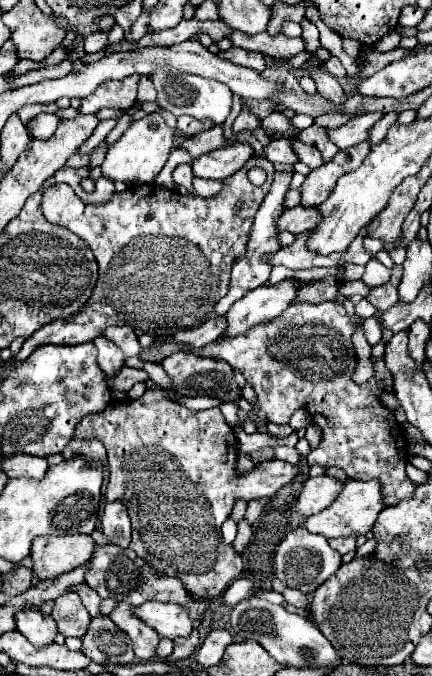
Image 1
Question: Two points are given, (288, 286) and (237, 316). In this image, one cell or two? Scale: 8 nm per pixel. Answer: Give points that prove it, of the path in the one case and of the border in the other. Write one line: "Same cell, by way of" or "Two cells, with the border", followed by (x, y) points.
Same cell, by way of (243, 309)

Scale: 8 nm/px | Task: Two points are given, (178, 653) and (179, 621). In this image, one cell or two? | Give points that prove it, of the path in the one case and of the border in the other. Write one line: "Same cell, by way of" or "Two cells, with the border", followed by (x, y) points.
Two cells, with the border (173, 640), (180, 637), (188, 637), (188, 635), (191, 635), (192, 631), (196, 627)

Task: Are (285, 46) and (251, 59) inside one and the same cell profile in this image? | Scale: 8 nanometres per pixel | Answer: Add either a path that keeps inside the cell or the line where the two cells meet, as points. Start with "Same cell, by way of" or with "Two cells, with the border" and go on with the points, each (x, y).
Two cells, with the border (233, 46), (243, 47), (244, 49), (250, 51), (260, 52), (262, 53), (262, 55), (265, 55), (266, 59), (268, 60)

